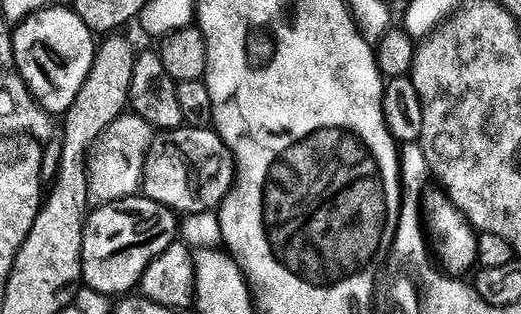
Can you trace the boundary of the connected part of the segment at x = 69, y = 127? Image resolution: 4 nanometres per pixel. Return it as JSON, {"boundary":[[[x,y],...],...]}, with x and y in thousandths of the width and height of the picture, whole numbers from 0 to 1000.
{"boundary":[[[209,111],[186,146],[186,185],[171,229],[167,264],[152,290],[144,328],[123,363],[121,417],[132,427],[132,513],[155,500],[155,462],[171,462],[171,424],[194,424],[215,373],[238,363],[250,344],[251,239],[263,197],[263,169],[240,111]]]}

